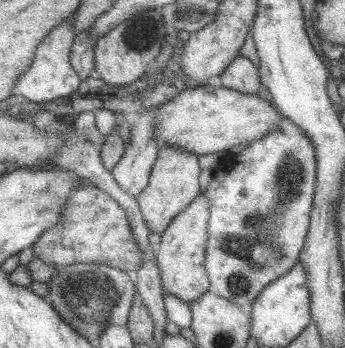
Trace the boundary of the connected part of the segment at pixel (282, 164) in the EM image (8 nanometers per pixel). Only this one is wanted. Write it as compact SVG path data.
M278 112L280 122L241 152L228 153L215 166L204 190L209 199L204 268L216 295L245 313L269 282L298 261L308 231L315 182L314 146Z

